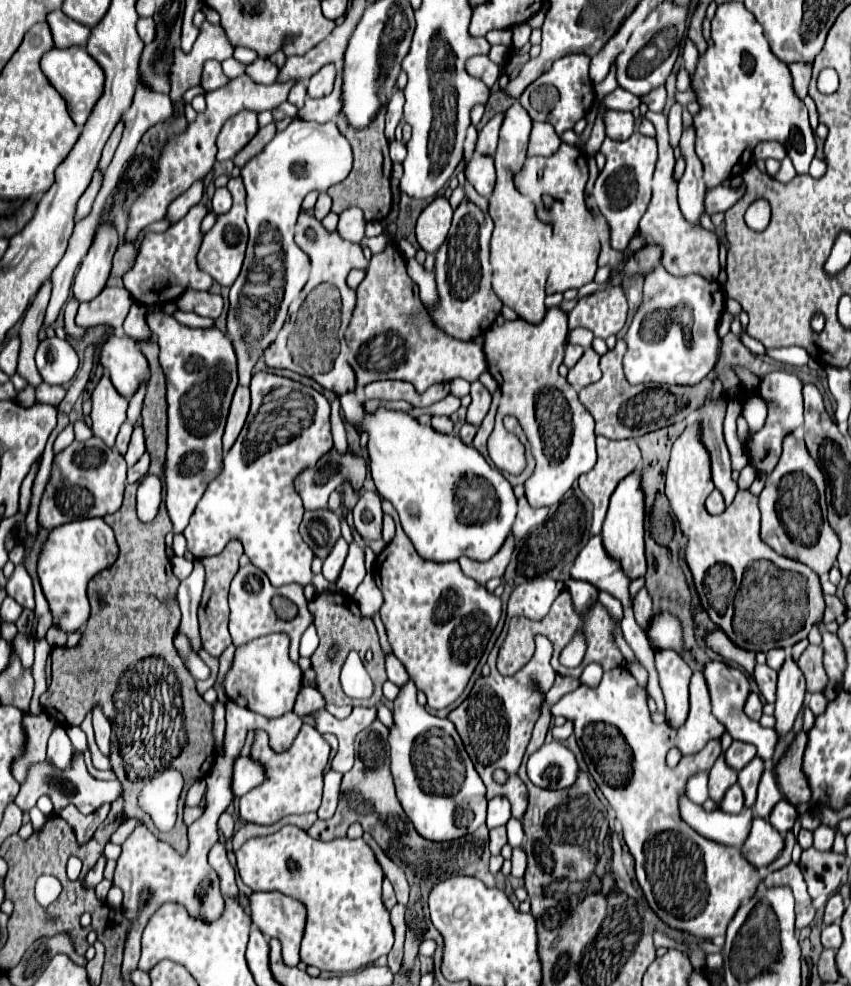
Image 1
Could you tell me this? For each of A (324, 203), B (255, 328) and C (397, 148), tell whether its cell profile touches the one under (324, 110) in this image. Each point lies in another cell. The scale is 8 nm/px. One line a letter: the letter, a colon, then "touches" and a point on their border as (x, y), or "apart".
A: apart
B: touches (314, 120)
C: apart

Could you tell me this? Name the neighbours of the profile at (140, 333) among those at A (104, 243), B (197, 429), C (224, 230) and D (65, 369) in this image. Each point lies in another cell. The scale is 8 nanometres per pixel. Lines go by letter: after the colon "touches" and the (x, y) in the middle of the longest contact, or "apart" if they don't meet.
A: apart
B: touches (148, 326)
C: apart
D: apart

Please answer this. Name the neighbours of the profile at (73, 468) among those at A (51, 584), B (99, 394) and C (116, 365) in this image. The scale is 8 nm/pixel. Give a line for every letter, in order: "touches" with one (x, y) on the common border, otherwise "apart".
A: touches (76, 520)
B: touches (102, 440)
C: apart

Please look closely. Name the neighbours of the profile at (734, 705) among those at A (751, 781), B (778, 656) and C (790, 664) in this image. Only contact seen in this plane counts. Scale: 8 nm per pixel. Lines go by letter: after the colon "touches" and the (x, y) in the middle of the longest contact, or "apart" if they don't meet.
A: touches (761, 759)
B: apart
C: touches (776, 733)

